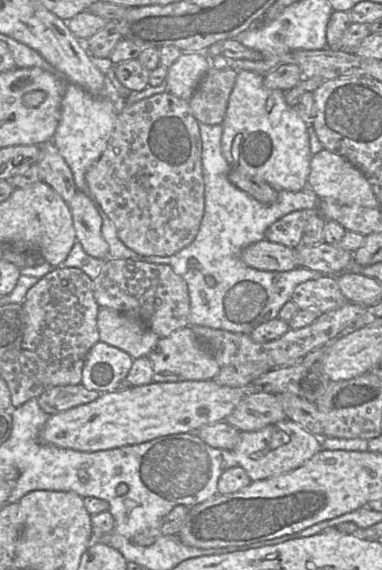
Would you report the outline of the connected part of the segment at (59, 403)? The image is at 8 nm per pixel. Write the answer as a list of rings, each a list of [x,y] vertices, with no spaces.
[[[83,384],[46,388],[38,397],[40,408],[48,415],[68,410],[96,400],[101,395],[96,390],[88,390]]]

